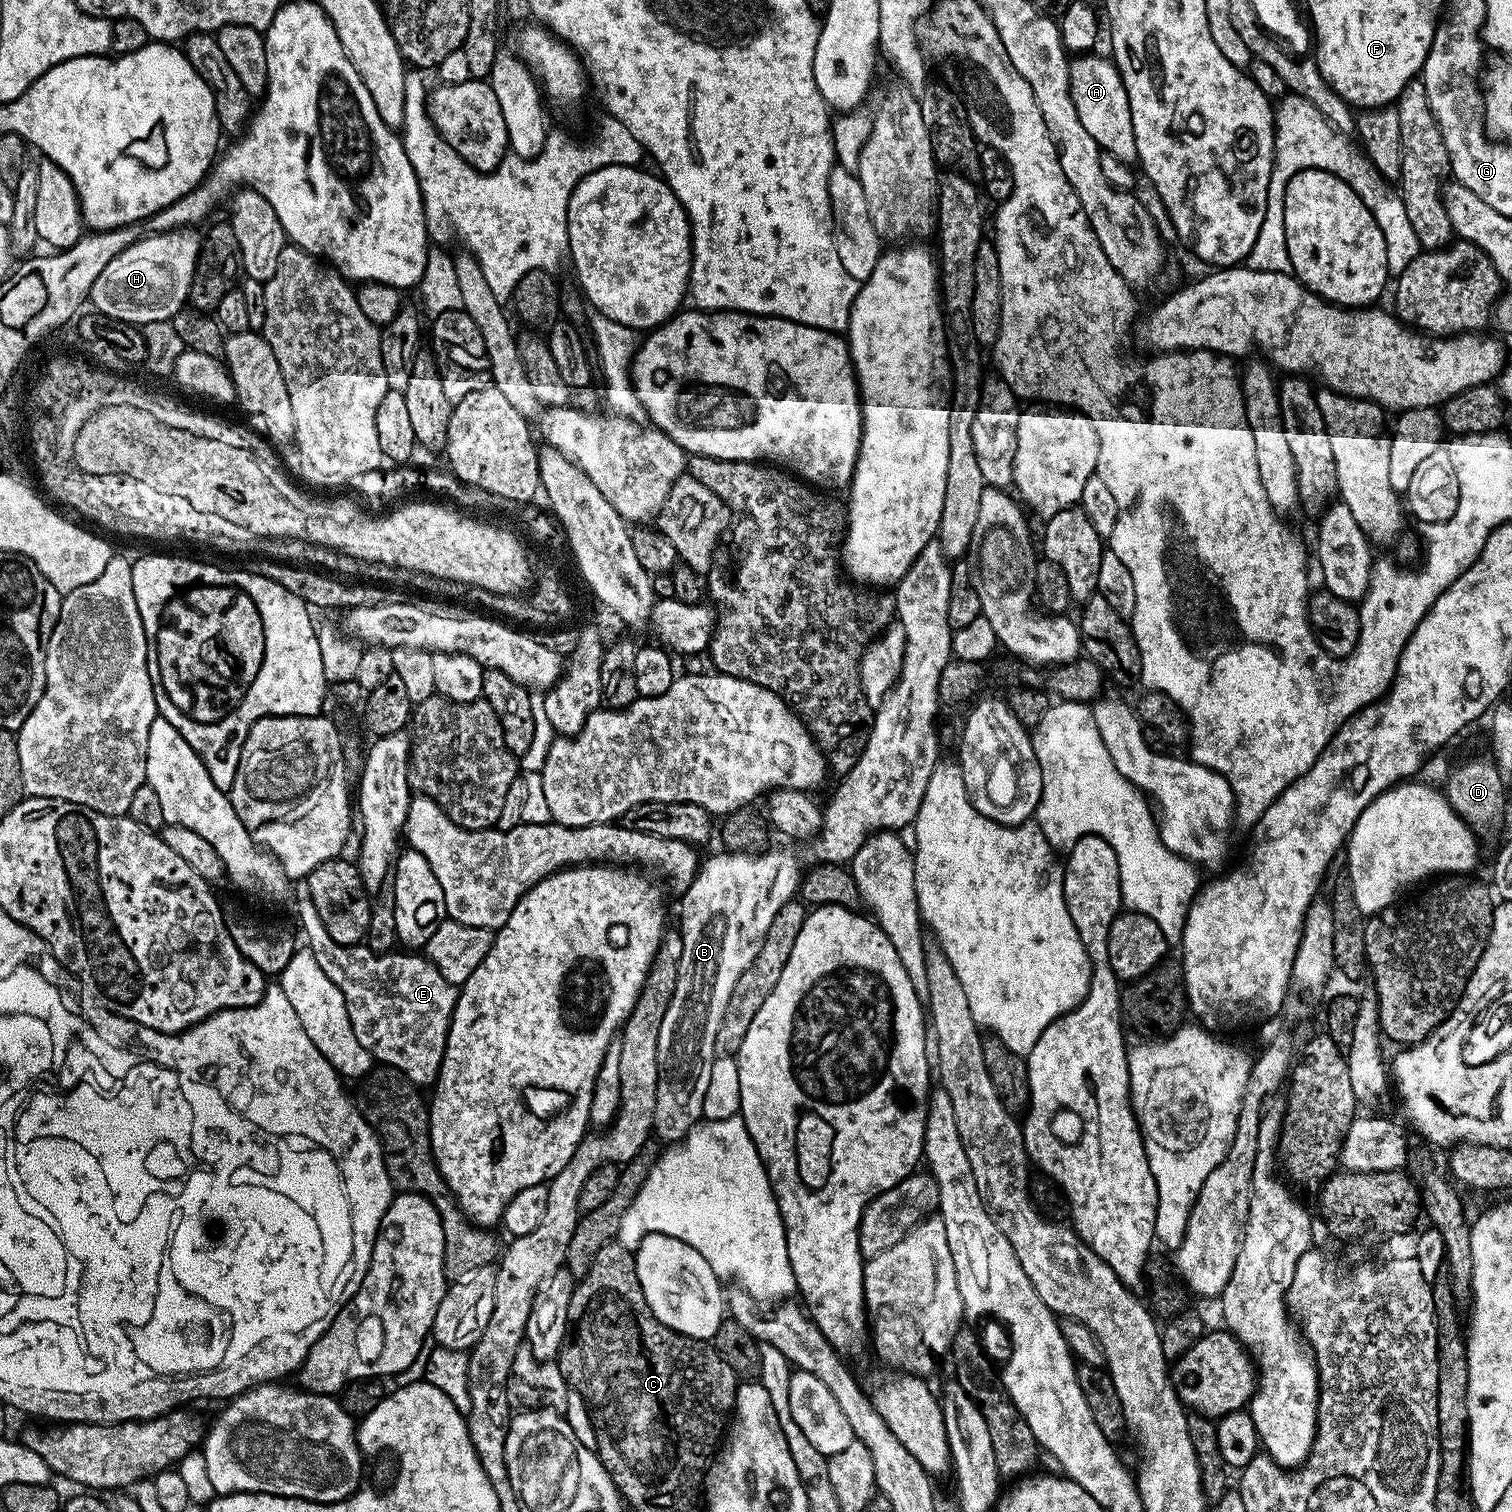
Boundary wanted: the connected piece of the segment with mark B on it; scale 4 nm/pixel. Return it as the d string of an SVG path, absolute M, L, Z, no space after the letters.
M773 847L754 856L745 852L720 850L717 856L699 865L696 877L679 897L682 958L678 962L678 986L674 986L674 998L670 998L670 1010L662 1018L662 1030L658 1030L658 1098L654 1102L652 1126L655 1135L664 1142L680 1142L690 1129L701 1123L704 1111L702 1098L712 1081L712 1063L716 1060L714 1038L718 1038L718 1026L722 1026L722 1014L726 1014L726 1002L734 994L742 970L754 962L774 914L797 895L802 879L800 860L784 848Z

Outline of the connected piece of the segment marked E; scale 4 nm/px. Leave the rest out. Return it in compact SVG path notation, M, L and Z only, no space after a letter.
M307 886L295 889L294 900L297 900L296 912L300 915L300 924L308 935L306 947L312 951L318 966L326 973L326 978L342 990L346 998L346 1010L350 1014L350 1026L354 1026L354 1038L362 1042L381 1065L400 1068L403 1056L412 1056L419 1048L436 1048L432 1056L432 1065L420 1056L413 1062L416 1071L414 1080L424 1086L428 1072L432 1078L439 1077L443 1052L448 1041L448 1026L452 1022L452 1011L458 995L457 985L446 982L432 961L420 956L407 956L401 950L391 952L371 952L363 943L339 944L326 934L318 910L310 898Z

